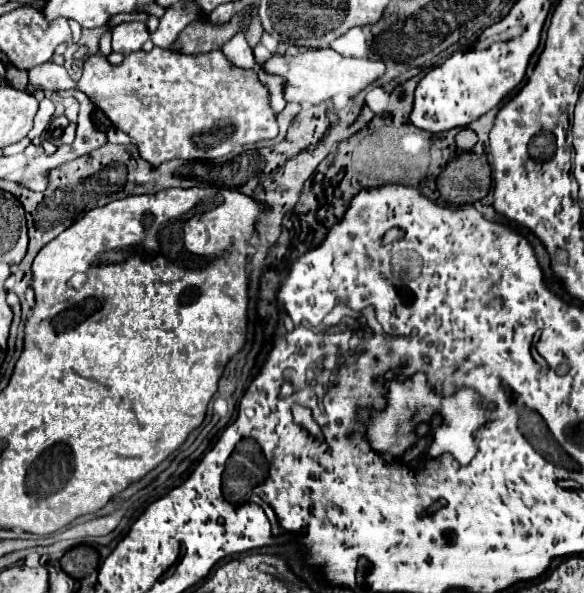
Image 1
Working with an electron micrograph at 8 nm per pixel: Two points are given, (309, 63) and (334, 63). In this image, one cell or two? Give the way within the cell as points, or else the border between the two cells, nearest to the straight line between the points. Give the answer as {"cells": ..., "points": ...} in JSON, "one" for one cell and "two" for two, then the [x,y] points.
{"cells":"one","points":[[321,63]]}

